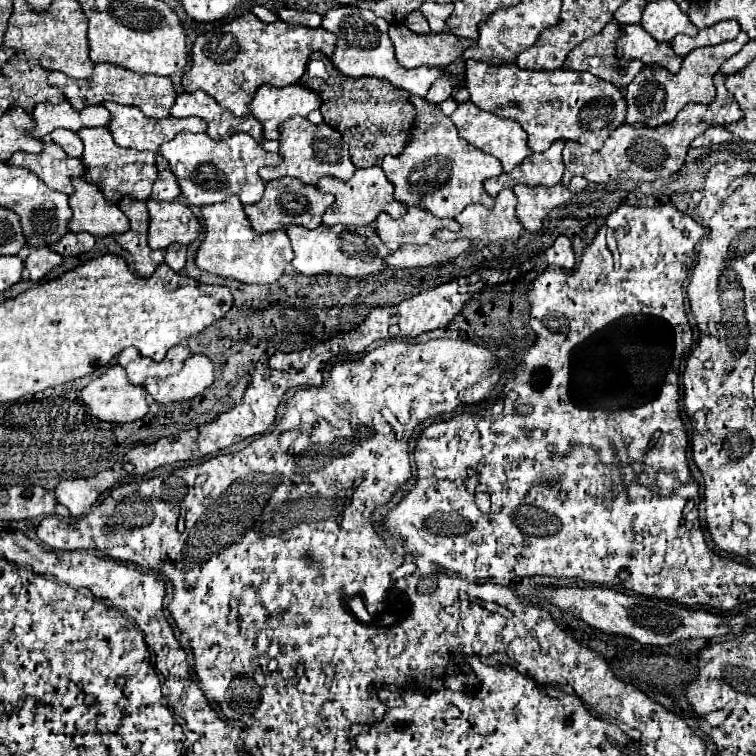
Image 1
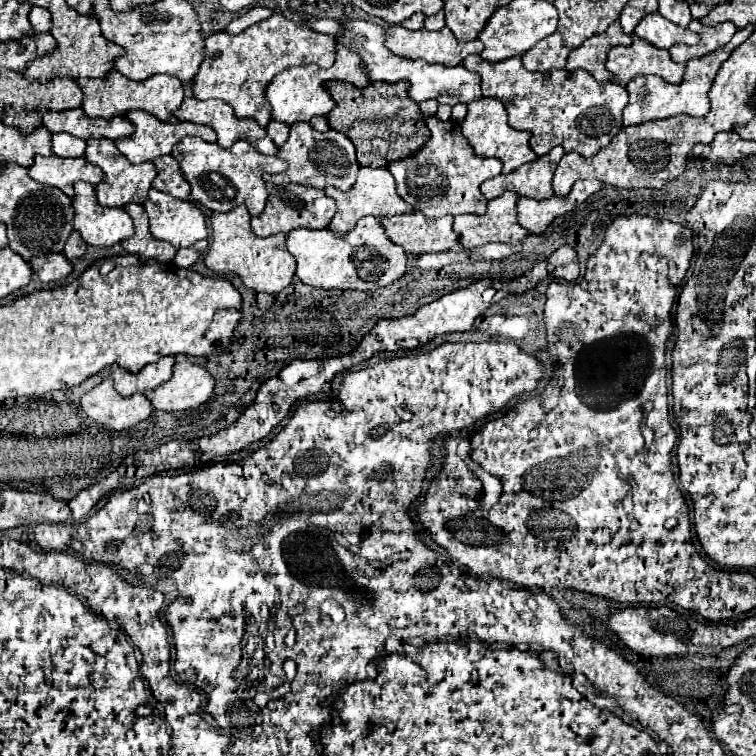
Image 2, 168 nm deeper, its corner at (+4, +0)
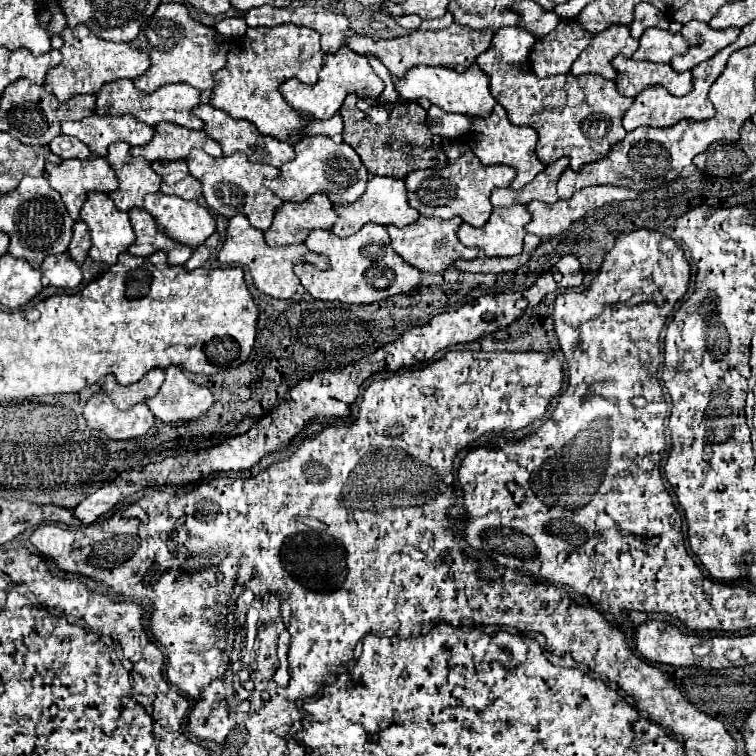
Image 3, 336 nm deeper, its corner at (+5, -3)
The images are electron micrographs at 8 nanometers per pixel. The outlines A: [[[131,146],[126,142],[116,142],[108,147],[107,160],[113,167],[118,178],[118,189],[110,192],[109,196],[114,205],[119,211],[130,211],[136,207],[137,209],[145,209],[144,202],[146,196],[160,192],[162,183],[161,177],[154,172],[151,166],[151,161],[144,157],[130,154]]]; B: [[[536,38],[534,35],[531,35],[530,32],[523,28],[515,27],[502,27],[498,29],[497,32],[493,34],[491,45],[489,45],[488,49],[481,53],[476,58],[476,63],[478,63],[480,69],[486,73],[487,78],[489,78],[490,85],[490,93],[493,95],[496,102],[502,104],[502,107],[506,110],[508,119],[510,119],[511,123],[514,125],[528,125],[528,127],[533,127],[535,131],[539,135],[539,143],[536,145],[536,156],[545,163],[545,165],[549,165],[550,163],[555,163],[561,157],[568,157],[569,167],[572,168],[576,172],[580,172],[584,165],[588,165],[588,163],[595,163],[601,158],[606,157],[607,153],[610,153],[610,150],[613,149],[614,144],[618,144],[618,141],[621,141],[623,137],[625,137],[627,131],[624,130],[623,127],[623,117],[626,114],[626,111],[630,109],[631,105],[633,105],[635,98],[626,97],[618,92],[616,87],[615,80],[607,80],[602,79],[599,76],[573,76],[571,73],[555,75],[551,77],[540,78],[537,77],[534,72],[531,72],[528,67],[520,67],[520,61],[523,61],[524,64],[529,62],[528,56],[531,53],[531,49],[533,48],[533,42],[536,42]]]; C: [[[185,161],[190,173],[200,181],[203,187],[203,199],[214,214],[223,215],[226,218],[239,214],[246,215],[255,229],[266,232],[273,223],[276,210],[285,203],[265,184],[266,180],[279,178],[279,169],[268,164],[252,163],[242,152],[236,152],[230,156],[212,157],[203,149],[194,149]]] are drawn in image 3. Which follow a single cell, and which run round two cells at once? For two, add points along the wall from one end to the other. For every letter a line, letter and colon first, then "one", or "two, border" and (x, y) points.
A: one
B: one
C: one

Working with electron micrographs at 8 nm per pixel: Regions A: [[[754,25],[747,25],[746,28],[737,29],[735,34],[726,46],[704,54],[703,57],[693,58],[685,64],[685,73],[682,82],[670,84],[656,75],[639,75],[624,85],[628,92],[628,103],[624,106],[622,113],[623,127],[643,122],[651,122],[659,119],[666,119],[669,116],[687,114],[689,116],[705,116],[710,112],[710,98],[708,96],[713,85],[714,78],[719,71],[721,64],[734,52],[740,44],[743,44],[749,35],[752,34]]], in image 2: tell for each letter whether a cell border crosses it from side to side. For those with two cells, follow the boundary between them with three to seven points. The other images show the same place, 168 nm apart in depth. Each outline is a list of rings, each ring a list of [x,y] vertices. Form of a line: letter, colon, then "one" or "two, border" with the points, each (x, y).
A: one

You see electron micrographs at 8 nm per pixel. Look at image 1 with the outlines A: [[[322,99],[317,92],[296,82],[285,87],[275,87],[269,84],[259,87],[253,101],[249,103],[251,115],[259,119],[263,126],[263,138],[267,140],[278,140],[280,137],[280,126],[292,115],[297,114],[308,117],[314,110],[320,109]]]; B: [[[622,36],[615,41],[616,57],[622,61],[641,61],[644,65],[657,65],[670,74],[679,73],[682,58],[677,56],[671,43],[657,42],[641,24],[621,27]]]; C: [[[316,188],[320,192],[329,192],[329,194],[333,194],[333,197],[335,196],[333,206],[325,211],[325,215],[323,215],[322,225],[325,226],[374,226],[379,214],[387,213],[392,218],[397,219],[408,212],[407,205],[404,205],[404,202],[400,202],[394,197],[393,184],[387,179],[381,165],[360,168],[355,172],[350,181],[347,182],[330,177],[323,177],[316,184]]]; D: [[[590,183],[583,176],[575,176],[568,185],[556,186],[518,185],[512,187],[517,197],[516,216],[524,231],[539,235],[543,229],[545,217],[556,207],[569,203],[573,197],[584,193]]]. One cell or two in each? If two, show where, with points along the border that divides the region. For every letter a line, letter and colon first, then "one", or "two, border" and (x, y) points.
A: one
B: one
C: one
D: one

